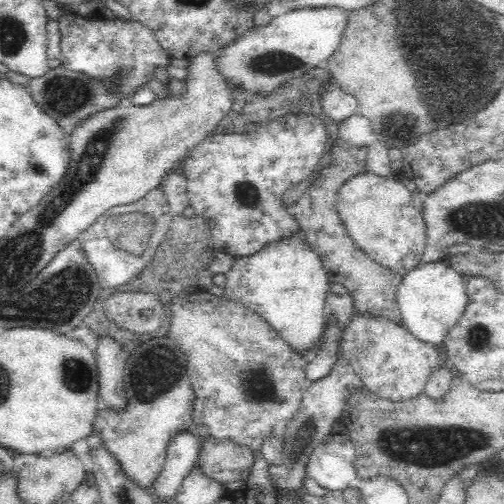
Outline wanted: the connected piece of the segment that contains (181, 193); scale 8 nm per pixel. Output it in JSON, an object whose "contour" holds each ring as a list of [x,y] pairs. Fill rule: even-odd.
{"contour":[[[180,162],[164,174],[165,176],[159,183],[158,188],[166,198],[171,216],[182,215],[182,212],[189,206],[188,178],[184,175]]]}

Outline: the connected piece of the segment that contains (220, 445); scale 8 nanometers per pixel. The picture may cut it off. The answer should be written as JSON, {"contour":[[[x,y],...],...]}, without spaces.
{"contour":[[[212,436],[201,441],[198,463],[206,476],[224,487],[236,483],[233,490],[245,488],[255,462],[261,457],[260,450]]]}

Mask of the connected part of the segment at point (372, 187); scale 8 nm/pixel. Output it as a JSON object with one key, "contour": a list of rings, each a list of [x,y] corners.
{"contour":[[[362,170],[353,174],[339,189],[337,199],[338,213],[346,225],[350,237],[372,260],[404,275],[412,270],[419,262],[425,250],[427,238],[427,224],[422,215],[417,215],[412,205],[412,192],[402,182],[398,182],[391,175],[381,176],[369,170]]]}

